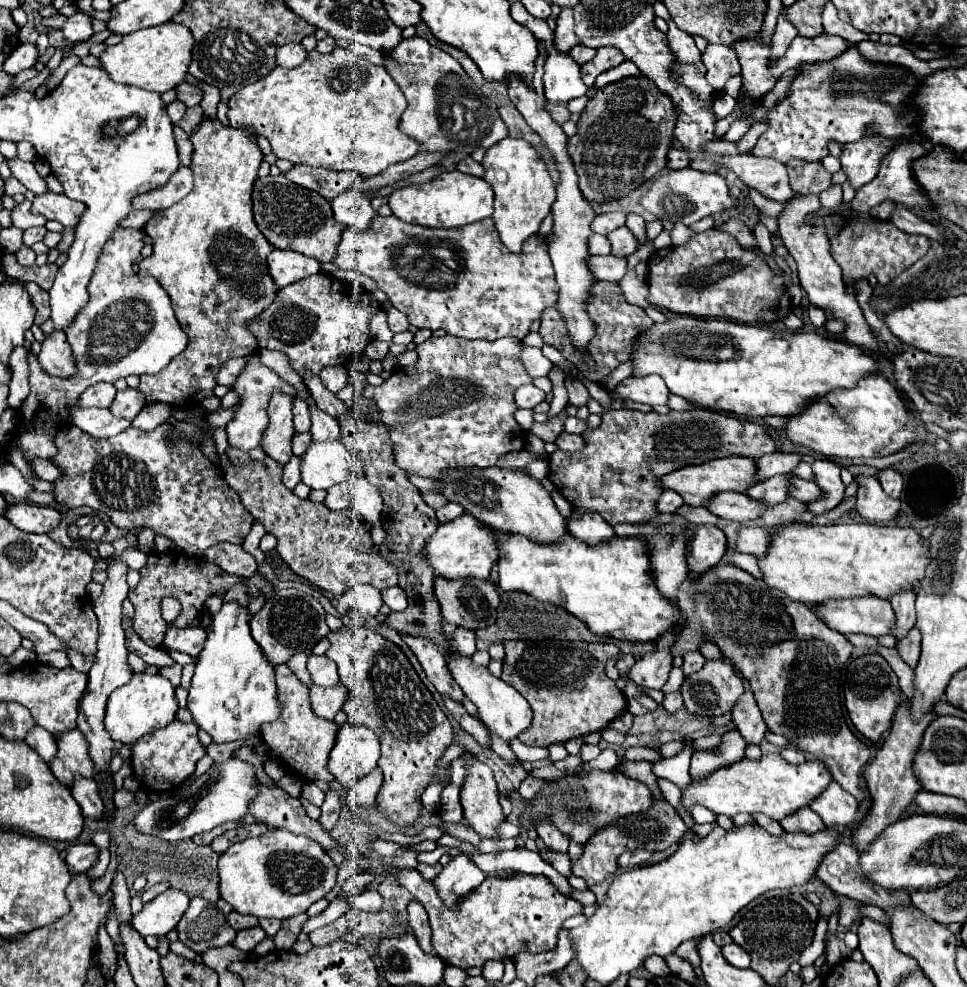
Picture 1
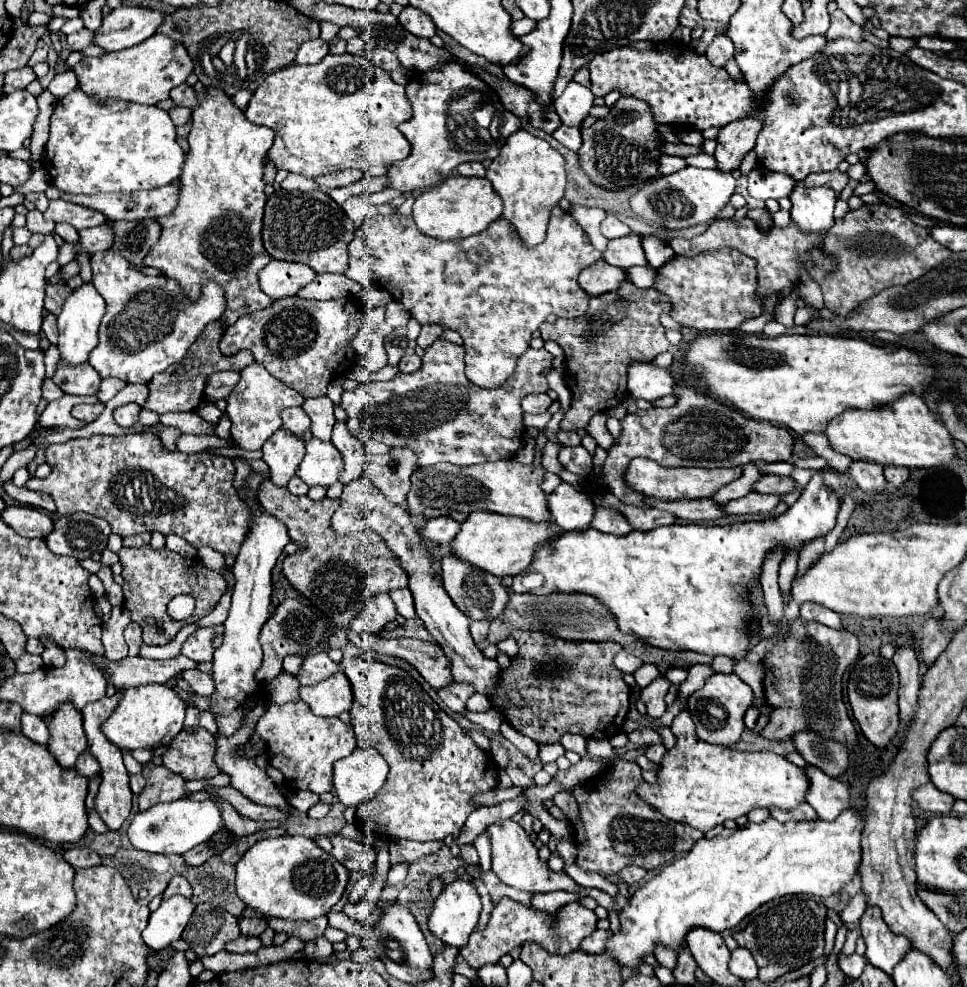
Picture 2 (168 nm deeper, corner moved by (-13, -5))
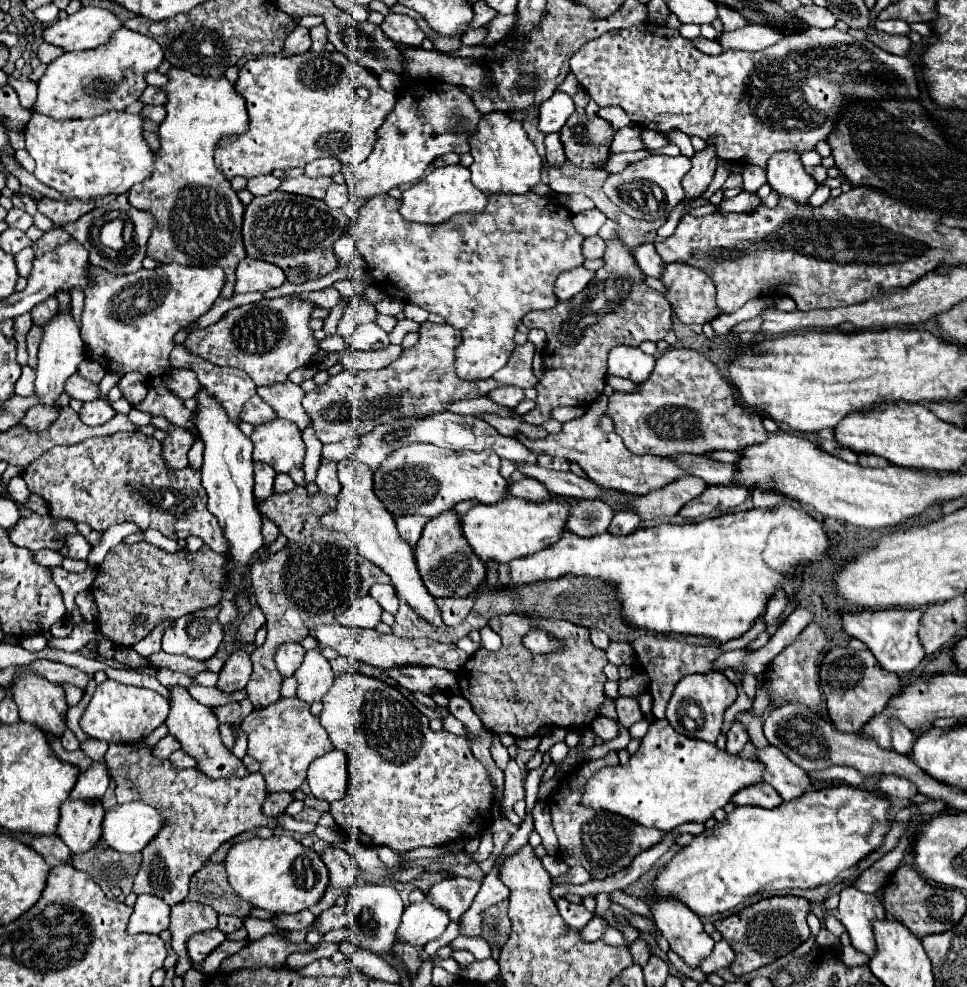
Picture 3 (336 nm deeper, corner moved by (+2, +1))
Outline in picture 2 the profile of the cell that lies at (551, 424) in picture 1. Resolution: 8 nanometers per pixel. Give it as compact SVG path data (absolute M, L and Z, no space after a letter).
M626 282L622 286L622 294L606 292L600 296L592 296L588 312L584 316L578 316L574 320L572 318L558 318L556 324L544 322L540 326L542 338L558 342L566 354L566 384L572 392L572 404L560 422L560 430L574 430L576 432L576 430L584 428L596 412L608 412L610 408L624 404L624 400L628 398L626 382L628 382L630 364L632 362L652 362L658 354L666 352L670 348L670 342L666 340L666 334L664 334L664 326L658 320L664 310L670 312L668 296L660 294L654 288L640 290L634 284Z

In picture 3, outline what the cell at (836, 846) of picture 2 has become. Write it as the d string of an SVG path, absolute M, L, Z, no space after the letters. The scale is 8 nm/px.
M841 784L841 786L831 786L831 788L823 788L823 790L811 790L811 792L805 792L805 796L797 798L797 800L791 800L791 802L783 802L779 804L777 808L761 808L761 806L737 806L735 812L731 812L723 822L715 824L713 830L705 830L703 834L695 836L693 842L689 846L685 846L681 852L677 852L673 856L673 860L665 866L665 870L661 874L655 876L655 880L651 882L649 886L649 898L651 896L677 896L679 900L683 900L697 916L711 916L711 914L719 914L719 912L725 912L737 904L741 904L743 900L747 900L749 896L755 896L759 892L766 891L779 891L783 888L815 888L815 886L821 886L821 884L831 884L835 882L835 878L839 878L843 872L851 870L853 866L857 866L863 858L867 858L871 852L875 852L877 848L883 846L883 840L885 840L885 834L891 830L891 822L887 818L887 812L889 812L889 806L891 802L875 792L867 792L867 790L861 790L861 788L853 788L853 786L847 786L847 784Z

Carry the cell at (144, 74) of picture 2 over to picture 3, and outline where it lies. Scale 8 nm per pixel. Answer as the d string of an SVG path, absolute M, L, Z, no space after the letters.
M119 28L95 50L65 52L53 60L37 82L37 100L31 112L51 116L55 120L93 118L111 110L125 110L145 90L145 74L157 70L163 60L163 48L149 36Z

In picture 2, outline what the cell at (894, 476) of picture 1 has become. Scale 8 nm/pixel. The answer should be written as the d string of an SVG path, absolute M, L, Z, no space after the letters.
M890 466L890 468L884 468L884 476L886 476L890 488L898 490L898 488L902 488L902 486L908 482L908 478L910 478L910 470L908 470L908 468Z

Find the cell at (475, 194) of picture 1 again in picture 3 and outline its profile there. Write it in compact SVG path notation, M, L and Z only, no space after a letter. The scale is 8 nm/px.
M457 164L457 166L443 166L435 168L431 174L427 174L423 180L413 184L403 192L401 198L401 216L409 222L419 224L441 224L447 222L451 216L461 212L481 212L487 204L487 194L483 194L479 188L475 188L469 180L471 172L469 168Z

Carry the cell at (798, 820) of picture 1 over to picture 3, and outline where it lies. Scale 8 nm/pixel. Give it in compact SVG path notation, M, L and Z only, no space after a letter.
M759 782L759 784L753 784L753 786L747 786L743 790L737 792L737 796L731 798L731 802L735 806L743 806L743 804L749 804L749 806L765 806L765 808L775 808L777 804L781 804L781 796L777 796L775 788L765 784L765 782Z

